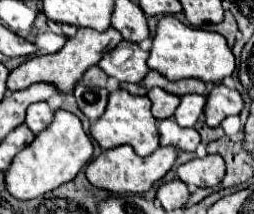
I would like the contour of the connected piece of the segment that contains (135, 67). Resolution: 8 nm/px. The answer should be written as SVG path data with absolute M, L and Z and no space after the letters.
M133 46L133 54L125 64L115 66L115 64L111 64L109 56L105 56L97 66L107 76L111 76L111 78L115 78L119 82L139 82L149 72L149 66L145 64L145 58L147 58L147 52L141 52L139 46Z

